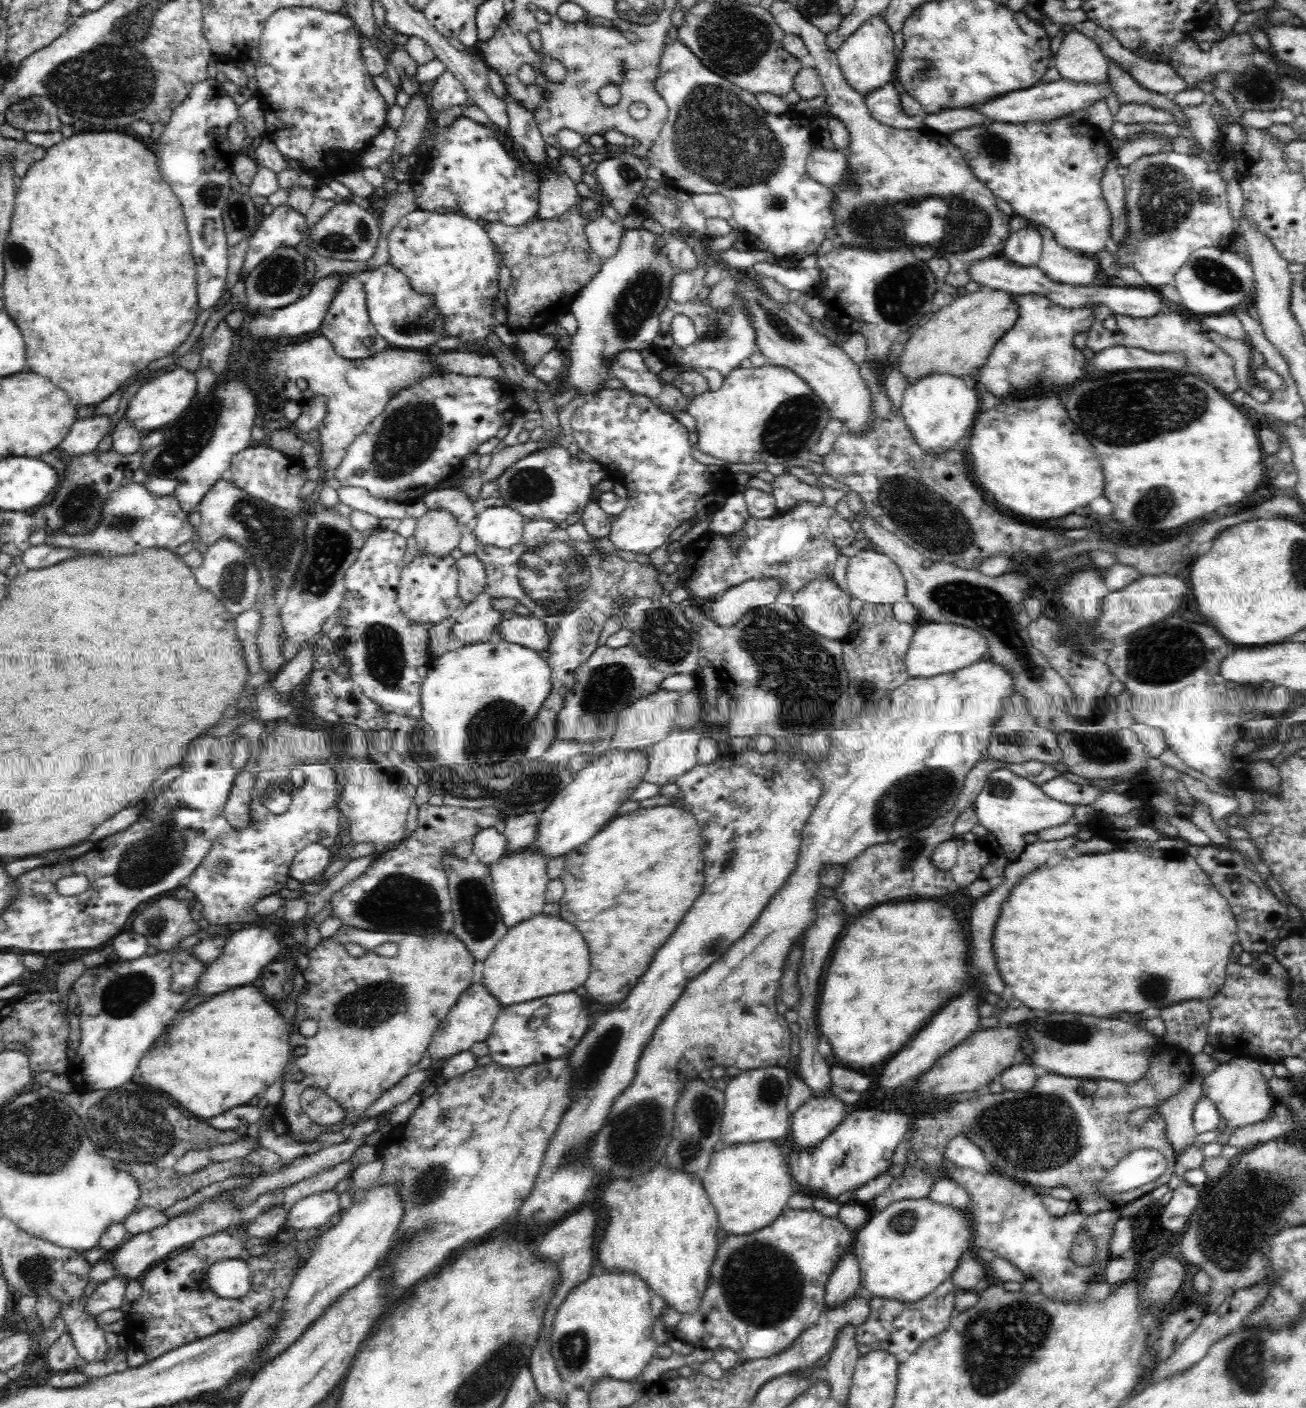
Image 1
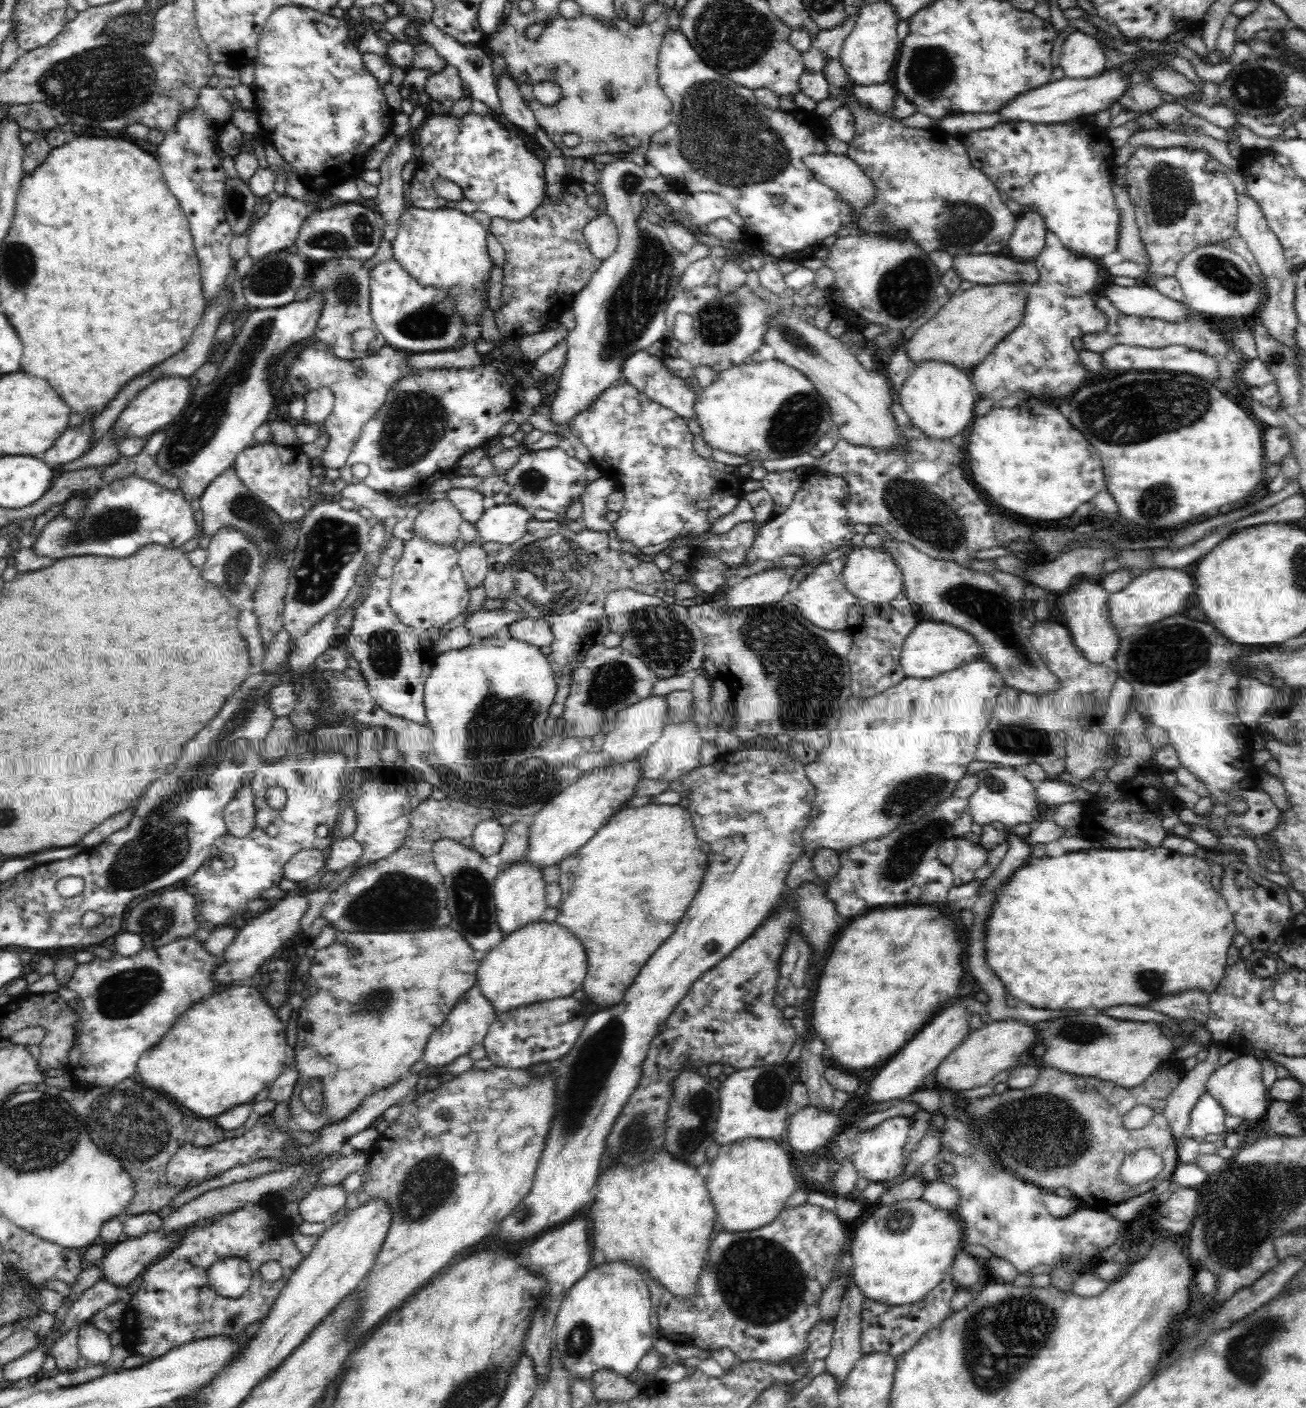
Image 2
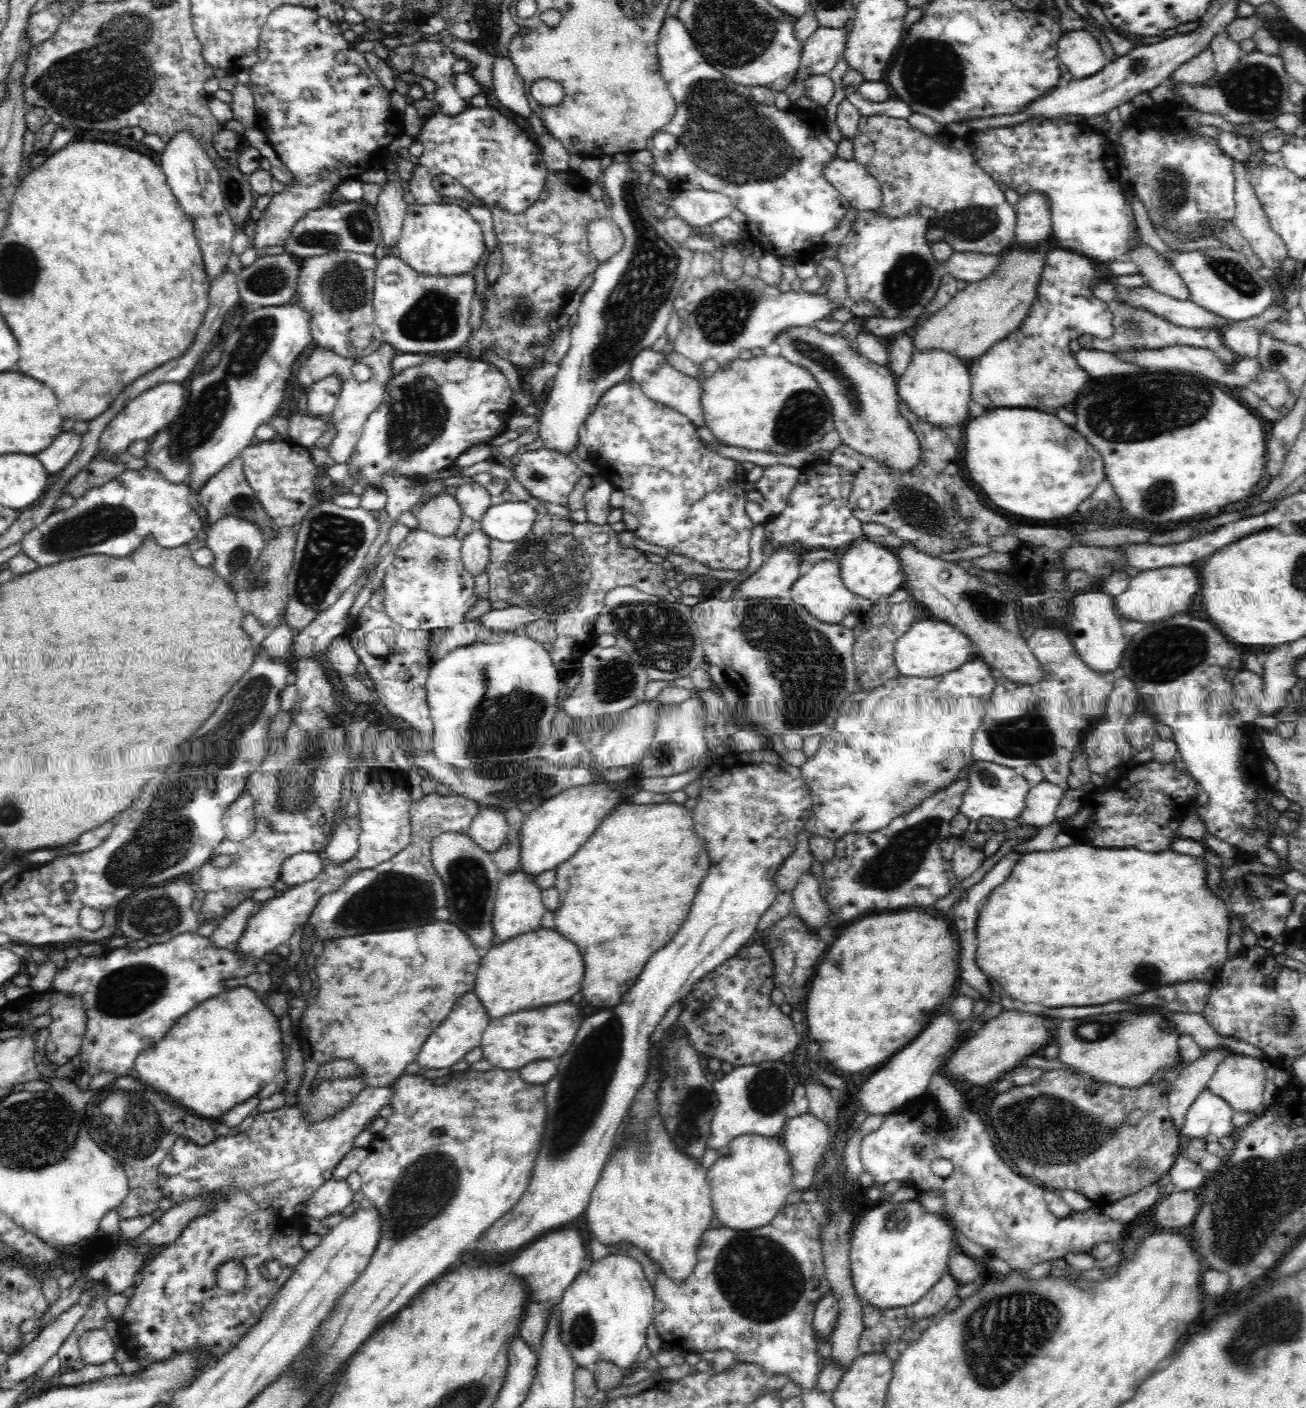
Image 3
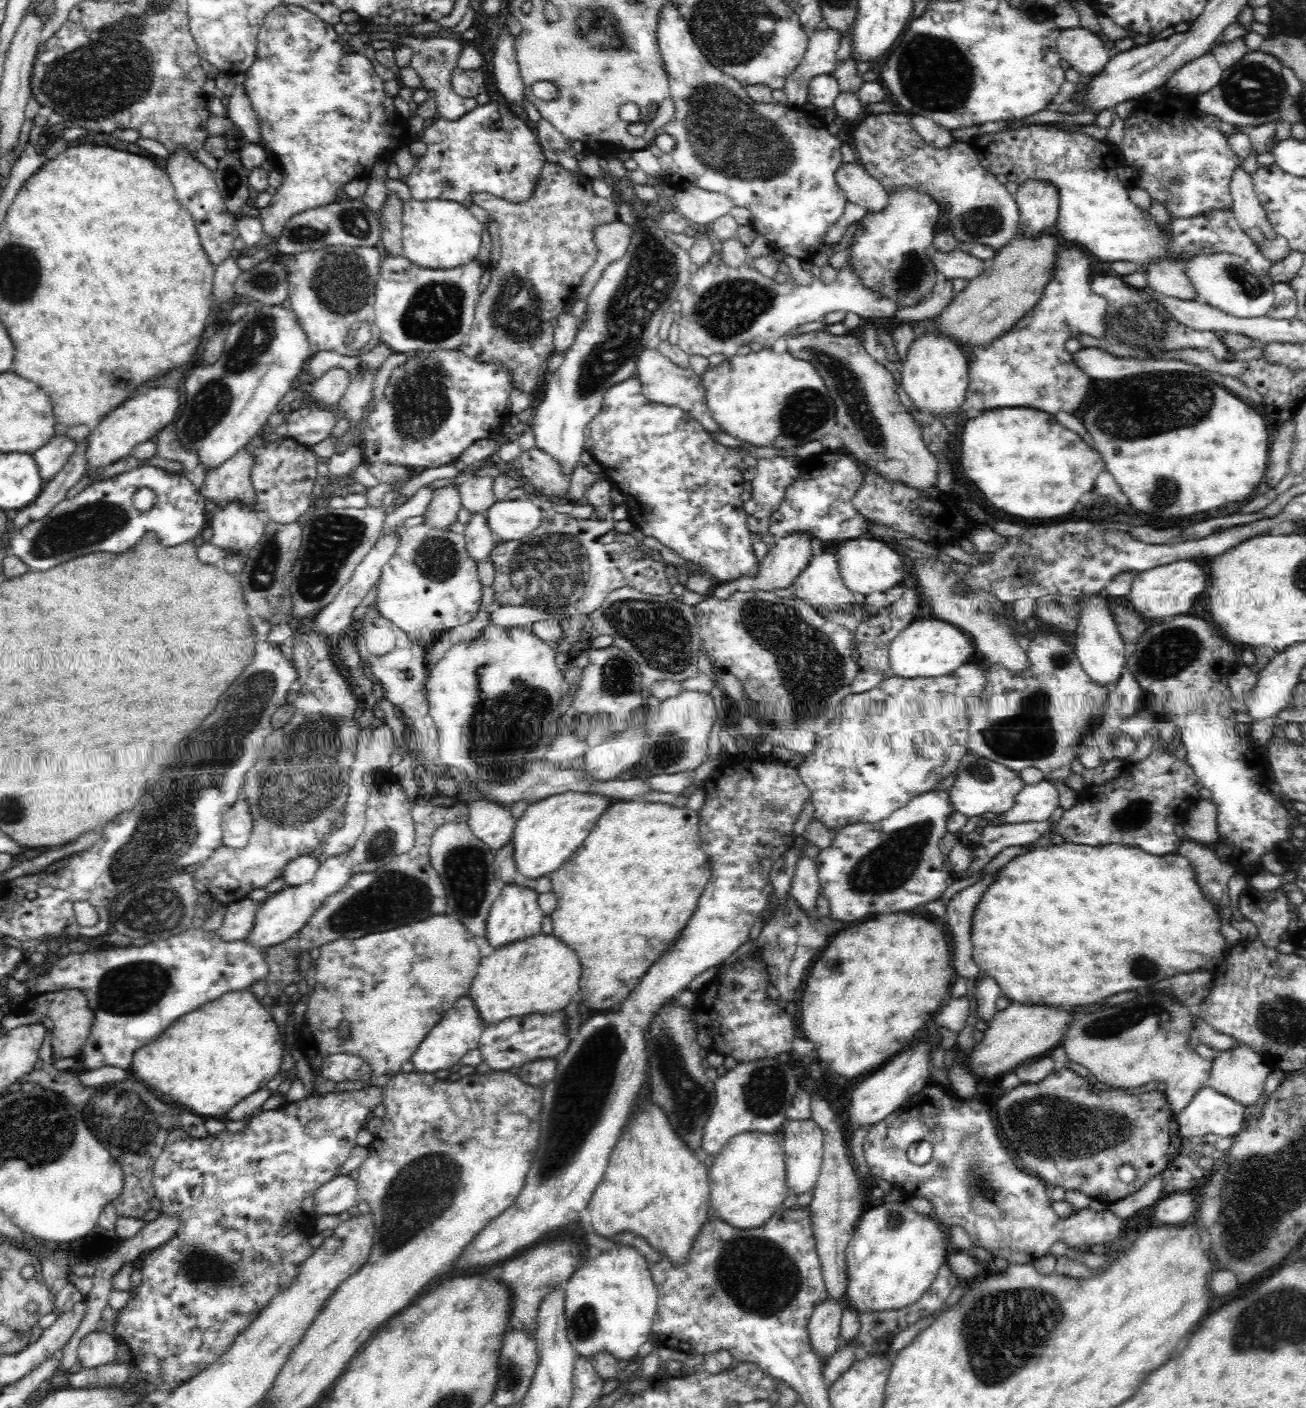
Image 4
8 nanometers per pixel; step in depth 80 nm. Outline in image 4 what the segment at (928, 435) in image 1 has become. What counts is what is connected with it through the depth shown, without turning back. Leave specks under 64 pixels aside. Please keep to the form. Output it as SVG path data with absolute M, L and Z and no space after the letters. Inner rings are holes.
M933 330L920 332L908 348L900 370L902 388L920 412L942 416L956 414L966 400L966 390L969 388L966 352L947 336L938 336Z

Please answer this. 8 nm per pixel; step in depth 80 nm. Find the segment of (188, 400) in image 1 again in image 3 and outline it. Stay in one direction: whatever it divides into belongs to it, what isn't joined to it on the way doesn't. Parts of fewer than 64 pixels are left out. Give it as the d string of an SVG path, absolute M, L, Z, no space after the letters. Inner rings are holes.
M164 382L145 390L133 398L108 422L104 428L100 442L98 442L98 451L107 454L120 454L126 452L127 446L135 440L150 440L156 433L168 430L168 426L175 422L181 414L180 408L184 404L184 388L178 382Z

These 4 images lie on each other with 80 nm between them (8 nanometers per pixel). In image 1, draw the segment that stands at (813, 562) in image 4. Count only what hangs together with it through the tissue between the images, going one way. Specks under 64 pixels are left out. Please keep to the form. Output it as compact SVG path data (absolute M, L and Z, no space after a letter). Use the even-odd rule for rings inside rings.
M820 576L820 578L808 582L800 592L793 595L792 606L796 608L796 615L808 630L830 640L844 641L855 622L850 613L850 607L848 607L850 600L850 594L840 589L832 578Z

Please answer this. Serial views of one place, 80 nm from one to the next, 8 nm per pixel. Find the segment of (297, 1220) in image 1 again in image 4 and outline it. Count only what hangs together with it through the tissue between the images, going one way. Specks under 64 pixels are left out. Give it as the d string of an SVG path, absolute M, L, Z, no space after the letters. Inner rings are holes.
M336 1175L316 1191L314 1213L316 1213L316 1217L340 1215L358 1201L357 1181L349 1176Z

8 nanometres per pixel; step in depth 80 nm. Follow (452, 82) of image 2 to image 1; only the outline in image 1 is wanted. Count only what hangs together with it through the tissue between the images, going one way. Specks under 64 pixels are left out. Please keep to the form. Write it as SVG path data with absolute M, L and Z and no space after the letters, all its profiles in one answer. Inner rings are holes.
M448 69L436 78L428 96L436 112L448 110L452 106L466 106L468 100L466 89Z

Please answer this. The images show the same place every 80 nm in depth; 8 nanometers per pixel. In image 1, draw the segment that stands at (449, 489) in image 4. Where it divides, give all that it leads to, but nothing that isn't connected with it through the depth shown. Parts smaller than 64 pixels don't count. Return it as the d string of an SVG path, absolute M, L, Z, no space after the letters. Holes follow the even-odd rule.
M428 510L416 522L413 536L417 552L423 556L444 556L459 546L461 532L458 518L447 510Z

